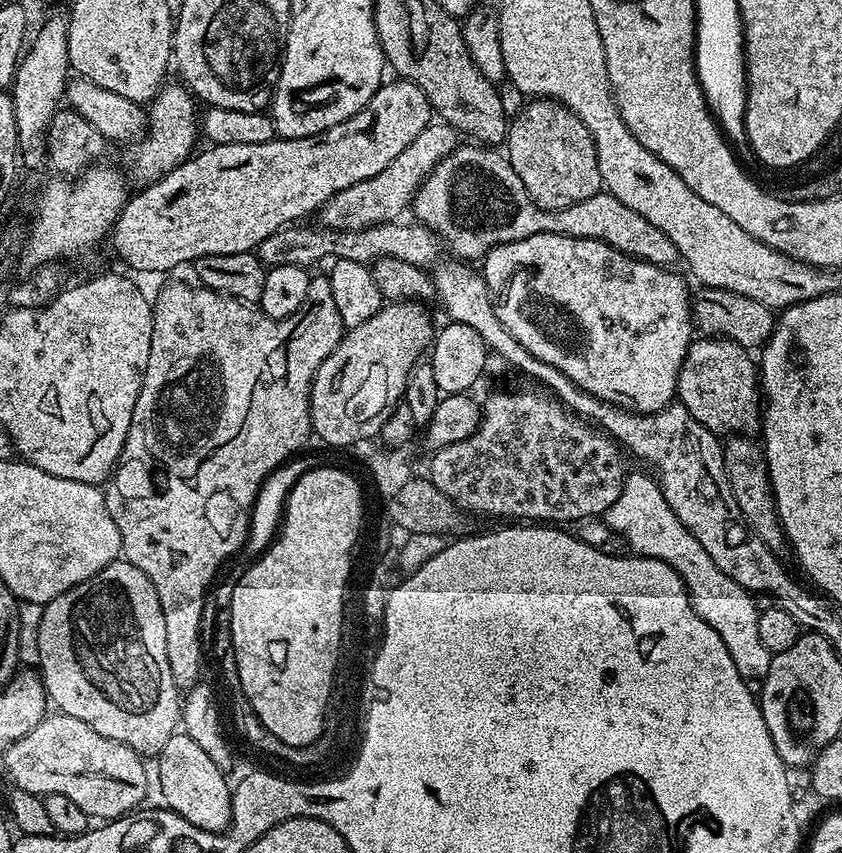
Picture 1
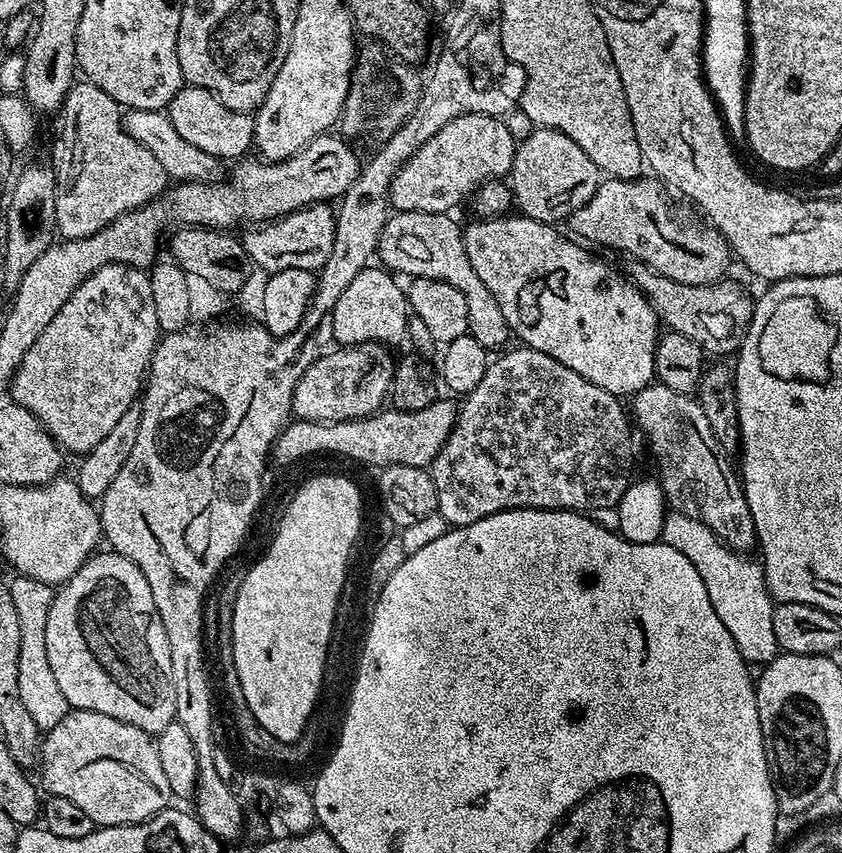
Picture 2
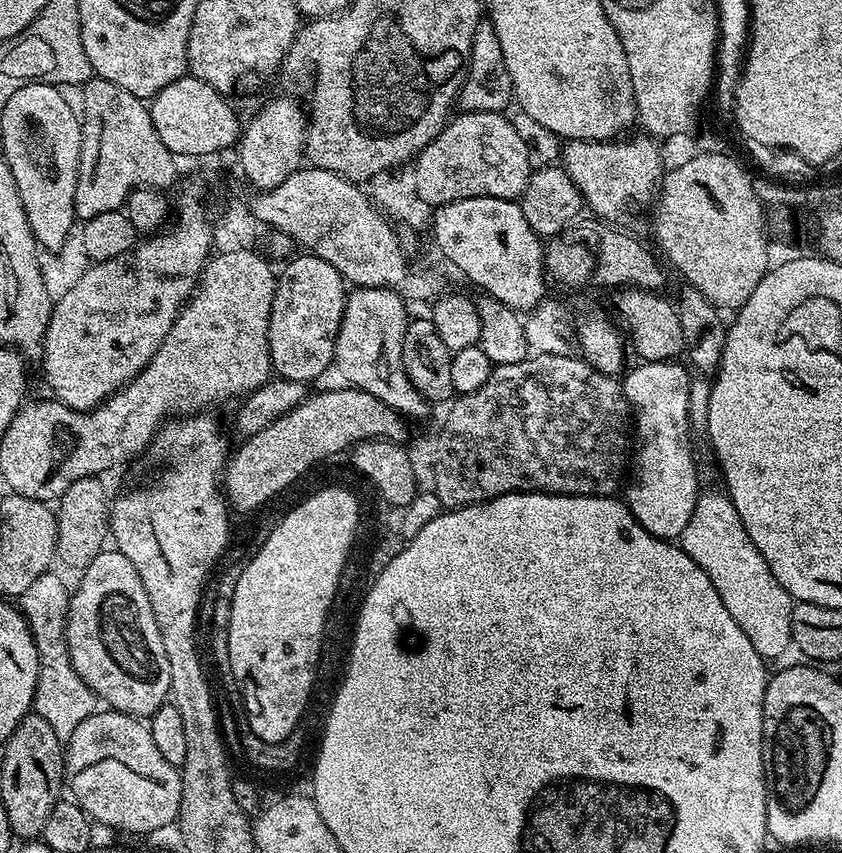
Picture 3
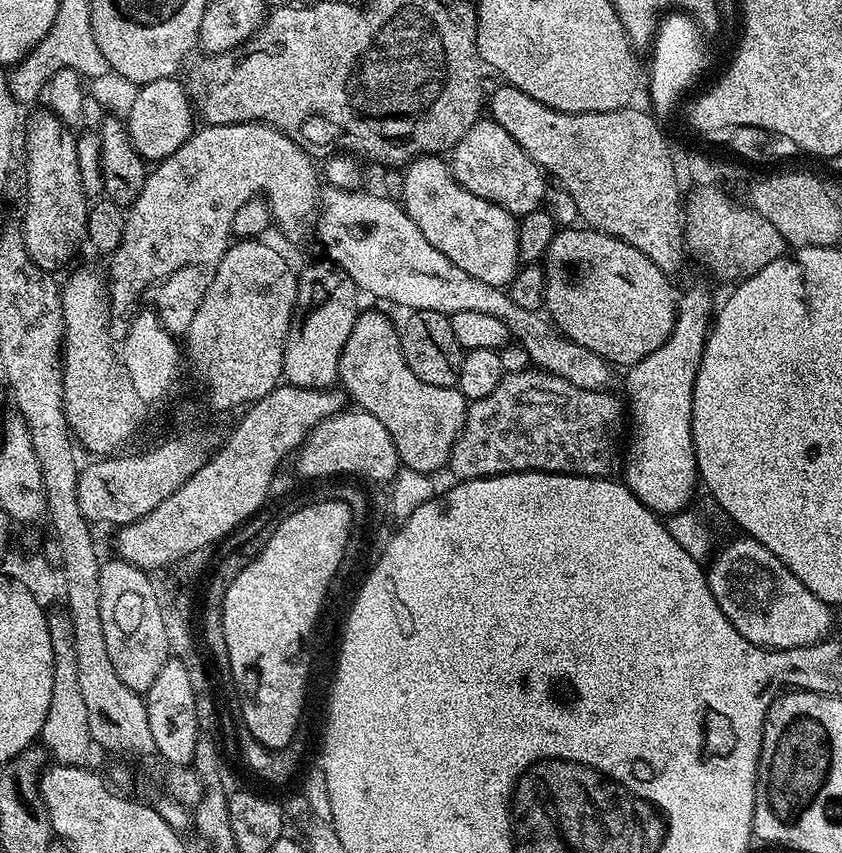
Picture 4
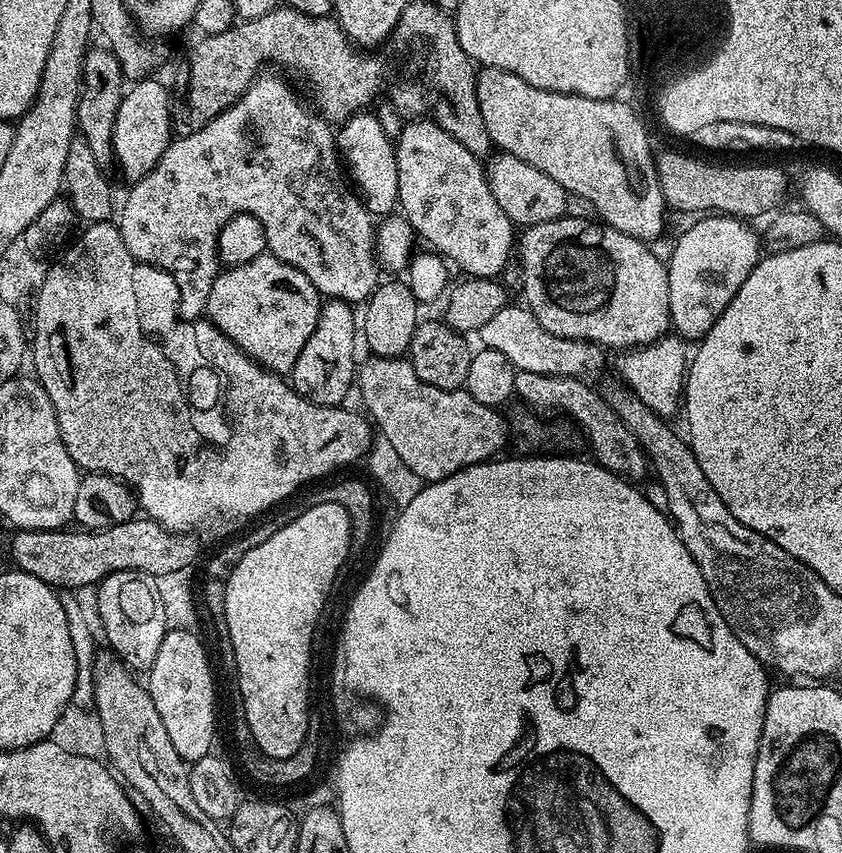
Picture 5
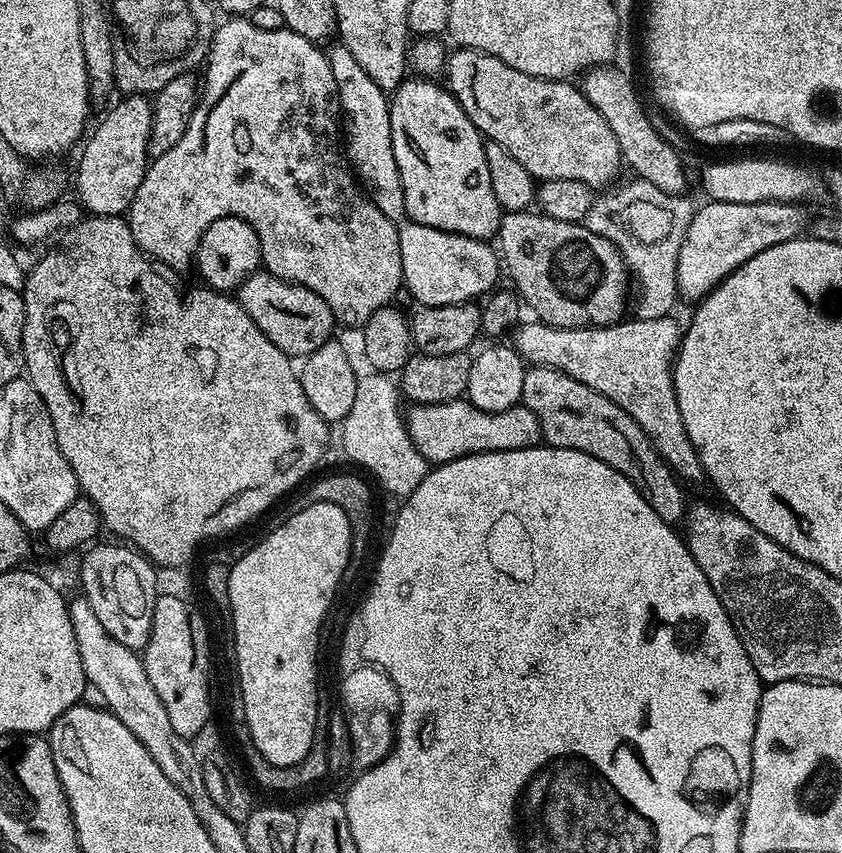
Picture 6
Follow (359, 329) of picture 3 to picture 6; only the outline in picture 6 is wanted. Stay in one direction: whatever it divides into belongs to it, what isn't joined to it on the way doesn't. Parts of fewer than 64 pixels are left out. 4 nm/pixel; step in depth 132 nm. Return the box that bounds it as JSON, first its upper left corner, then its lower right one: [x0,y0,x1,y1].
[406,398,544,466]

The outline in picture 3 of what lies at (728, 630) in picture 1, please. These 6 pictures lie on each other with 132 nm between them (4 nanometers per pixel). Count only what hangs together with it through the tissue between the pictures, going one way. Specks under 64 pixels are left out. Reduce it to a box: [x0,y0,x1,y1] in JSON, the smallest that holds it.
[678,491,793,662]

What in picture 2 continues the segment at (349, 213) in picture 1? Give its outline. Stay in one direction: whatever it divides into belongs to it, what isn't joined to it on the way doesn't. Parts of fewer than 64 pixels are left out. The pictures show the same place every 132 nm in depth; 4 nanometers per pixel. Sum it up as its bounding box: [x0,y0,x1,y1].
[390,114,517,213]

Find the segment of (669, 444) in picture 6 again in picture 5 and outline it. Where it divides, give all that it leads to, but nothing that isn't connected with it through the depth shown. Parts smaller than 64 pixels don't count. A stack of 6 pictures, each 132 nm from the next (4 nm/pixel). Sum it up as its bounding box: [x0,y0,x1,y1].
[478,302,690,418]

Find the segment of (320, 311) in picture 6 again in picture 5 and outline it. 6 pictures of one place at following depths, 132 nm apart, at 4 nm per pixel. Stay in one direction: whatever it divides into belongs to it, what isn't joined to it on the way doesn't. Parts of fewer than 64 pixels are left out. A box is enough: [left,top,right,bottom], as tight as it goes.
[204,254,321,377]

